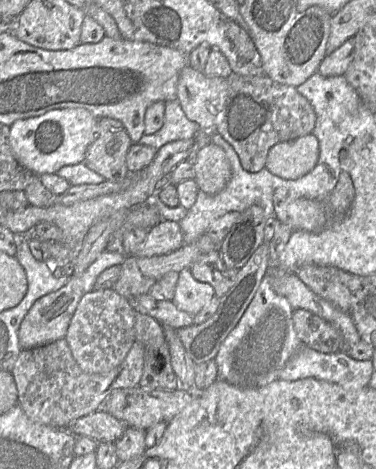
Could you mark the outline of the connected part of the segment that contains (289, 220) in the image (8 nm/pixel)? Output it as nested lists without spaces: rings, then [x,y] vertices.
[[[341,173],[331,192],[324,200],[309,200],[293,198],[285,188],[277,188],[273,194],[273,211],[275,217],[292,230],[302,230],[311,233],[320,232],[339,221],[349,209],[354,198],[354,187],[347,173]]]

